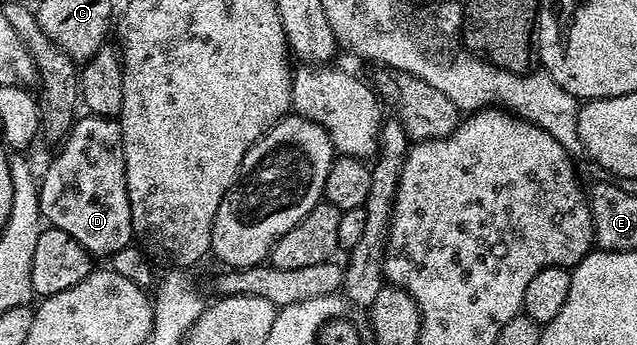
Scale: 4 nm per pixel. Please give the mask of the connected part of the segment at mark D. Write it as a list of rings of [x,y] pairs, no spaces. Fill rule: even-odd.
[[[86,114],[75,119],[74,124],[70,127],[70,133],[67,134],[65,140],[61,141],[58,153],[54,156],[54,161],[46,168],[46,173],[41,173],[40,183],[38,186],[38,205],[42,211],[43,221],[51,228],[59,228],[64,230],[64,234],[72,234],[72,238],[76,238],[76,242],[80,242],[80,246],[84,246],[84,250],[90,253],[91,257],[106,256],[112,258],[120,250],[131,247],[134,240],[134,231],[132,230],[132,210],[128,202],[128,186],[126,185],[126,163],[124,162],[124,142],[122,141],[122,126],[117,119],[109,116],[95,116]]]

